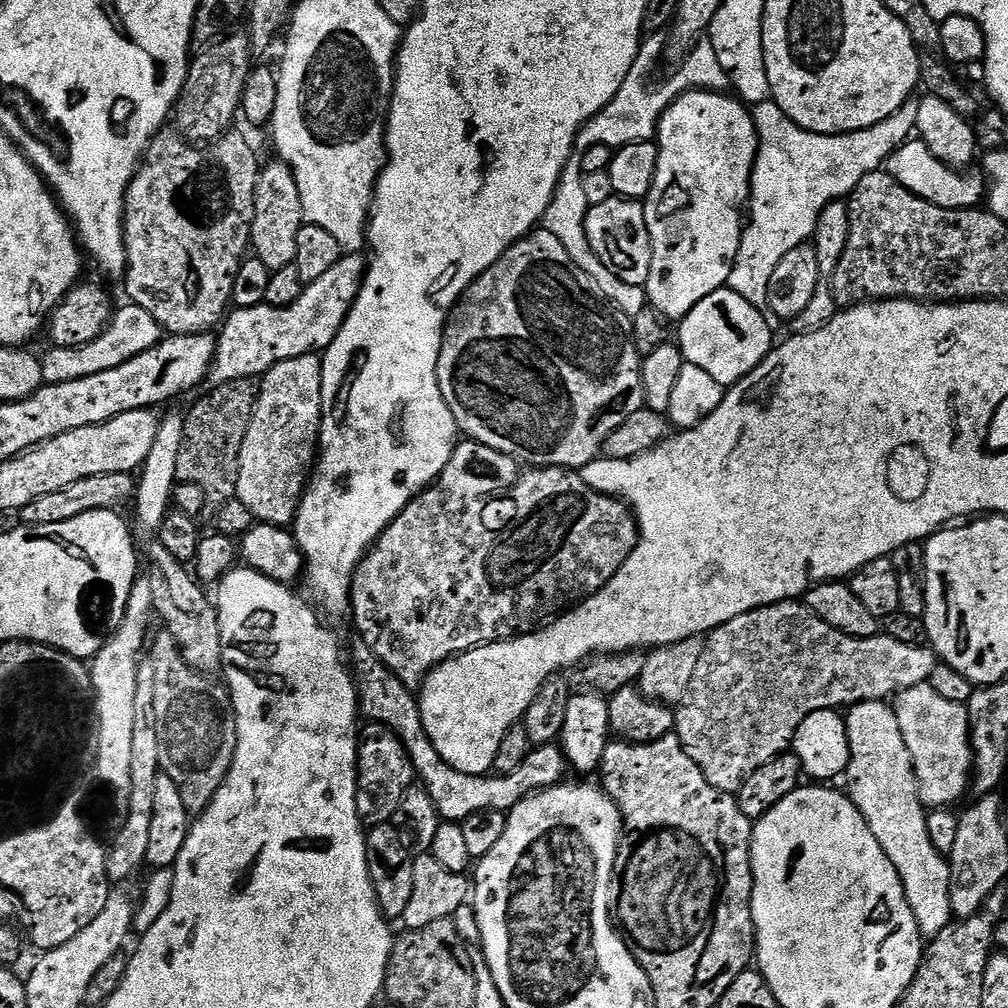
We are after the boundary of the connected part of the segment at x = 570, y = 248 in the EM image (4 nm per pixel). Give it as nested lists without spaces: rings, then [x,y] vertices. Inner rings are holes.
[[[579,159],[569,160],[560,176],[560,184],[556,187],[555,194],[552,195],[552,201],[544,215],[542,227],[550,234],[554,234],[554,238],[558,238],[558,242],[562,242],[566,254],[570,254],[570,258],[574,258],[576,265],[582,266],[582,270],[586,270],[586,274],[590,274],[590,278],[594,278],[594,282],[600,288],[600,293],[612,305],[621,308],[629,318],[637,316],[640,311],[649,307],[647,291],[641,286],[630,286],[626,282],[622,282],[622,278],[618,278],[618,274],[610,274],[610,270],[606,270],[606,266],[602,266],[602,258],[598,258],[598,254],[594,254],[594,246],[590,246],[590,240],[586,238],[586,218],[590,205],[586,202],[586,194],[582,191],[583,177],[584,173],[580,170]]]

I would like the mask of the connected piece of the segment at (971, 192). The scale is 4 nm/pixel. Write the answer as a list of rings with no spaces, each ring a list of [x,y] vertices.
[[[919,138],[909,139],[899,149],[889,156],[886,161],[886,170],[906,190],[910,190],[918,198],[926,202],[934,202],[934,206],[943,208],[974,208],[985,199],[986,180],[979,171],[957,170],[949,168],[924,145]]]

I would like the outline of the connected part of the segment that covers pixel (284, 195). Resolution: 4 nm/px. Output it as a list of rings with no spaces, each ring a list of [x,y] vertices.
[[[283,162],[275,163],[265,163],[260,169],[250,241],[255,259],[266,262],[266,266],[273,273],[295,264],[298,254],[298,230],[305,223],[302,198],[298,194],[298,182],[294,178],[292,167]]]

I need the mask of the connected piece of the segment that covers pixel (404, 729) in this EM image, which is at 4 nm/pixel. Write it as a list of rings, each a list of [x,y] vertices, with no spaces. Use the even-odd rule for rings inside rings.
[[[356,642],[353,646],[350,660],[354,665],[359,715],[363,719],[365,716],[366,719],[373,720],[376,726],[386,726],[387,731],[393,732],[402,742],[412,763],[415,779],[424,785],[430,798],[434,798],[434,806],[445,821],[459,822],[470,818],[470,814],[478,814],[478,810],[498,810],[507,814],[514,806],[518,806],[520,800],[535,796],[547,788],[555,788],[565,779],[564,772],[569,771],[568,760],[556,742],[535,745],[532,752],[526,754],[526,762],[522,762],[522,766],[518,766],[514,774],[471,776],[454,770],[454,766],[440,757],[438,750],[424,733],[417,693],[405,686],[362,642]]]

